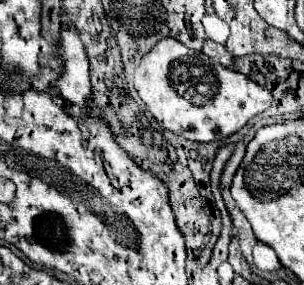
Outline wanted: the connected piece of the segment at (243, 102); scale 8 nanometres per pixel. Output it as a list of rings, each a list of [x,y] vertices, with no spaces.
[[[174,37],[160,39],[142,57],[134,71],[134,87],[146,109],[164,129],[190,141],[230,137],[272,105],[268,89],[238,71],[222,67],[208,55],[182,45]]]

